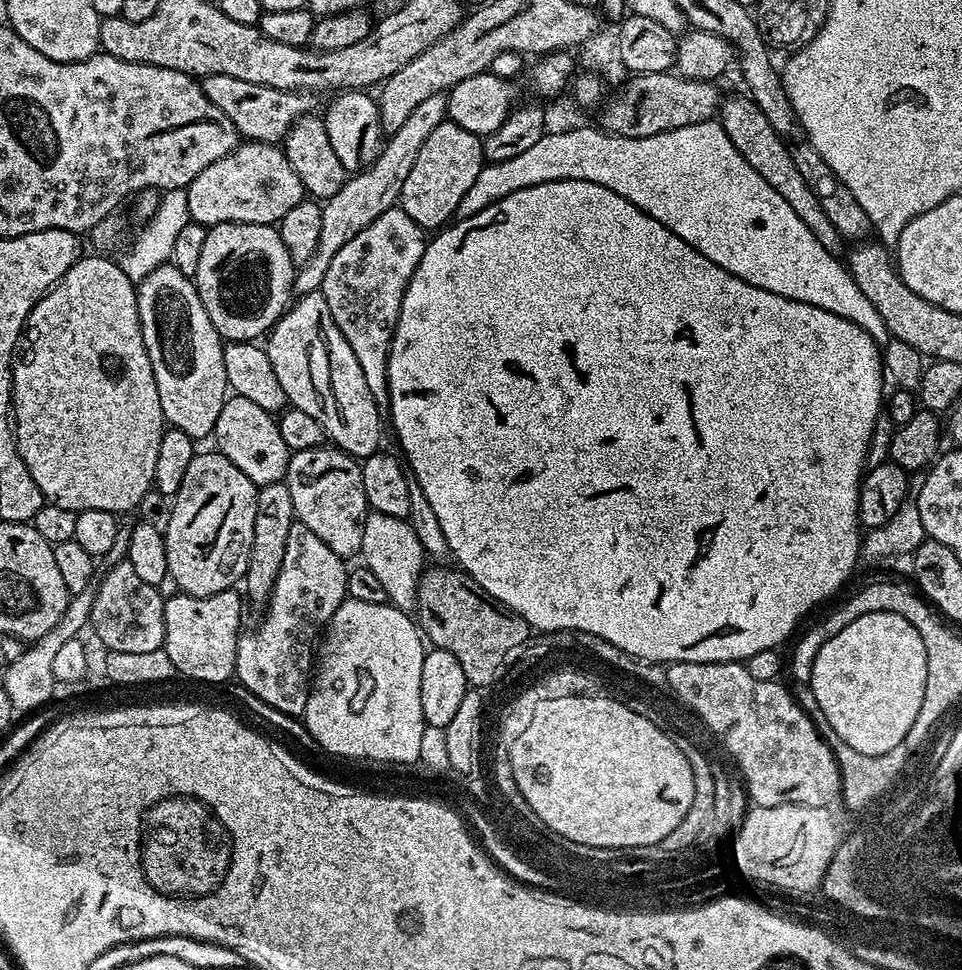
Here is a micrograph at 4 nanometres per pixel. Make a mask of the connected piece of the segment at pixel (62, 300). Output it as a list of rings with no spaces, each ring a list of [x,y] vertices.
[[[81,255],[64,277],[50,289],[43,298],[30,310],[26,331],[22,337],[22,351],[12,369],[12,418],[16,433],[18,454],[22,454],[22,462],[26,462],[26,470],[38,482],[38,490],[42,490],[45,501],[54,506],[62,506],[62,510],[85,512],[86,510],[106,510],[123,514],[136,508],[144,500],[144,495],[153,491],[156,479],[154,465],[158,462],[158,442],[162,442],[166,423],[162,412],[162,402],[158,398],[158,386],[154,382],[154,370],[150,366],[150,358],[146,354],[146,342],[142,342],[142,326],[138,318],[137,285],[120,269],[115,259],[107,260],[107,255]]]

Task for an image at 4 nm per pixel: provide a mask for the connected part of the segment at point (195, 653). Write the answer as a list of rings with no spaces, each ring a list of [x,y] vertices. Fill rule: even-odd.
[[[236,590],[213,596],[169,595],[164,601],[166,638],[164,652],[174,662],[177,673],[204,684],[232,680],[236,671],[236,642],[240,638],[240,596]],[[240,595],[240,596],[239,596]]]

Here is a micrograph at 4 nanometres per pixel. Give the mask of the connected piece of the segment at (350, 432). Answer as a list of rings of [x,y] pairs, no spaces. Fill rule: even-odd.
[[[321,291],[299,297],[272,325],[267,340],[270,363],[291,407],[310,414],[310,418],[322,426],[325,437],[353,458],[372,456],[381,451],[382,415],[366,386],[358,358],[334,322]]]

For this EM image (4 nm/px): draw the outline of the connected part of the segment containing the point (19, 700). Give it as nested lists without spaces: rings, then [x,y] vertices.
[[[95,587],[87,588],[82,590],[82,594],[72,596],[66,606],[66,614],[62,614],[58,626],[50,630],[50,634],[44,634],[42,638],[29,643],[24,649],[22,658],[18,658],[18,662],[3,669],[2,687],[6,690],[6,694],[10,694],[10,702],[17,713],[32,714],[43,709],[48,704],[47,700],[51,698],[52,691],[57,691],[58,685],[54,678],[54,657],[61,646],[77,639],[81,635],[80,631],[83,628],[85,631],[89,627],[95,597]]]

